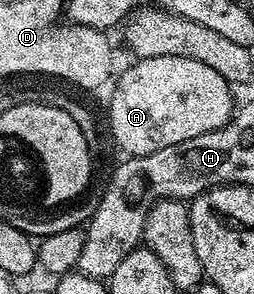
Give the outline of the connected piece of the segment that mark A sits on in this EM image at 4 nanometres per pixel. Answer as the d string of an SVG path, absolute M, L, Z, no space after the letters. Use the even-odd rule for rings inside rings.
M152 56L151 58L140 58L131 61L131 66L117 75L116 81L113 83L114 91L110 94L110 134L114 137L114 142L123 150L123 155L137 156L139 154L151 154L152 152L160 152L160 148L172 148L172 144L184 144L184 140L192 140L192 136L204 136L204 132L212 132L221 126L227 126L230 119L236 113L236 101L234 102L234 94L231 83L226 81L224 76L220 76L220 72L216 72L216 68L208 68L208 64L200 64L200 60L188 60L184 56Z

